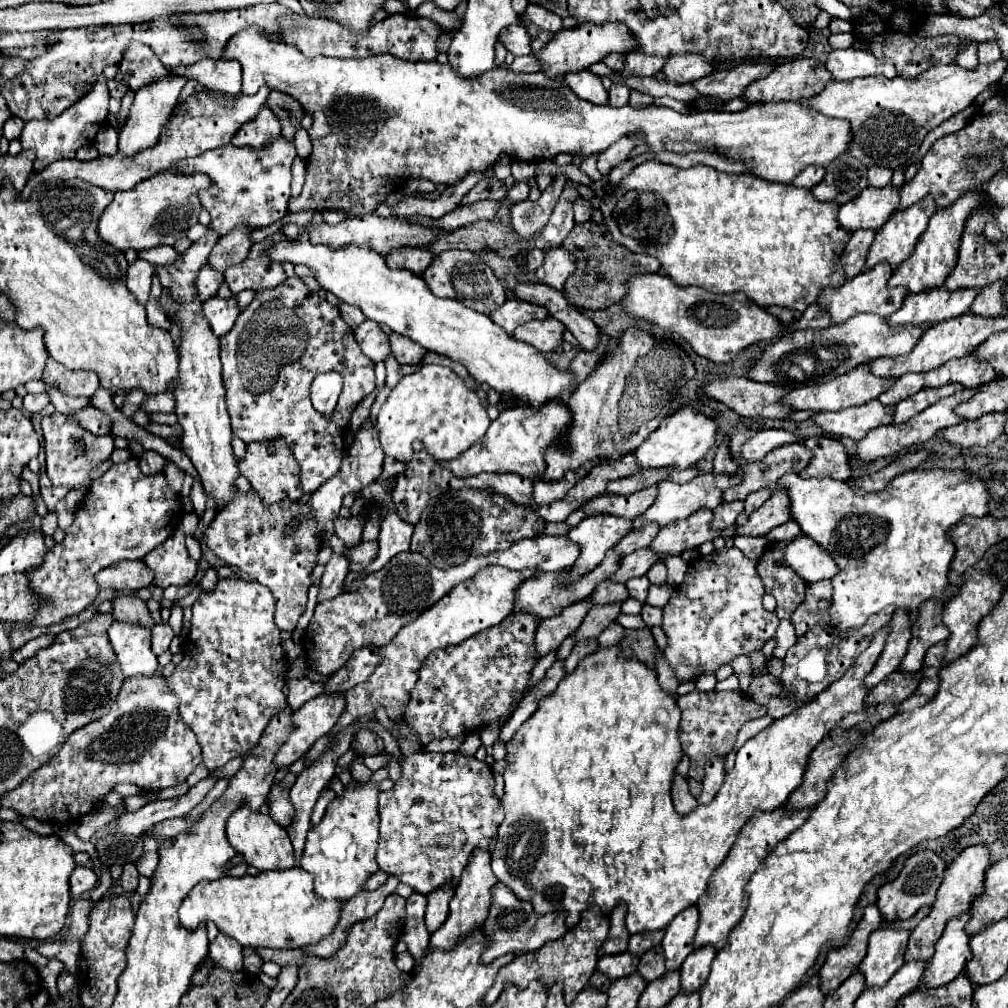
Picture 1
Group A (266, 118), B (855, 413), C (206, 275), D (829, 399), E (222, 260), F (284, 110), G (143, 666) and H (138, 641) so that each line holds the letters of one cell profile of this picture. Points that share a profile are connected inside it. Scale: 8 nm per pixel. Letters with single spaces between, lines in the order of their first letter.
A
B
C
D
E
F
G H

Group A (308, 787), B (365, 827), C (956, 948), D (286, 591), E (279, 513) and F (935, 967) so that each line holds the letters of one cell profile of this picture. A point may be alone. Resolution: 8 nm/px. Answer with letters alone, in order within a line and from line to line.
A
B
C F
D E

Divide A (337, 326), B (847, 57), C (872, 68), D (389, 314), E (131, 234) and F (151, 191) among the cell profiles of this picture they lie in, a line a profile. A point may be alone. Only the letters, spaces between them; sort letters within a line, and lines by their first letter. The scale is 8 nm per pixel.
A
B C
D
E F

